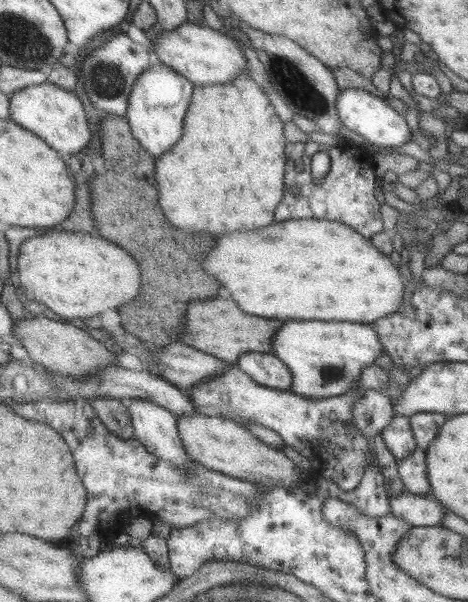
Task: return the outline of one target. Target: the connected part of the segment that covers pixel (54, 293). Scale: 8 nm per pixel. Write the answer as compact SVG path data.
M55 229L54 233L29 237L20 246L17 284L30 289L36 301L68 320L100 316L108 309L132 303L140 295L141 269L135 257L121 245L90 233Z

